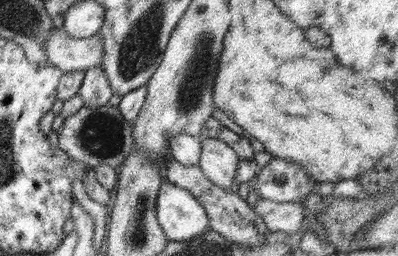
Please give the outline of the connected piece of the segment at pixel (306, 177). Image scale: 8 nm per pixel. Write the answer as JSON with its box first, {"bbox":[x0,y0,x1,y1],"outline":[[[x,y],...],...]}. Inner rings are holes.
{"bbox":[255,157,317,202],"outline":[[[272,157],[256,178],[255,190],[273,202],[300,202],[317,183],[303,166],[279,157]]]}

